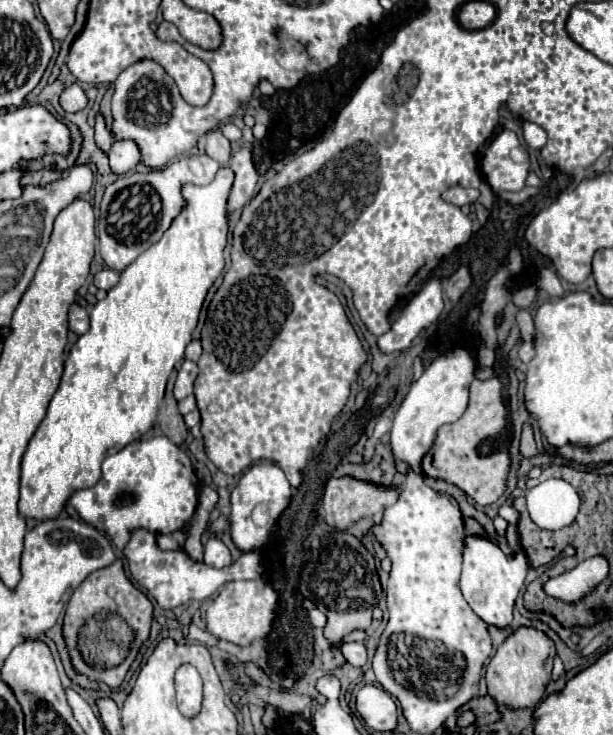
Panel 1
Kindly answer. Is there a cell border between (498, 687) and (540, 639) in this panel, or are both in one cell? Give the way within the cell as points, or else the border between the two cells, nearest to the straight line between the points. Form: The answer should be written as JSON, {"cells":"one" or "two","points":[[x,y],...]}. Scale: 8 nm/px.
{"cells":"one","points":[[521,663]]}

